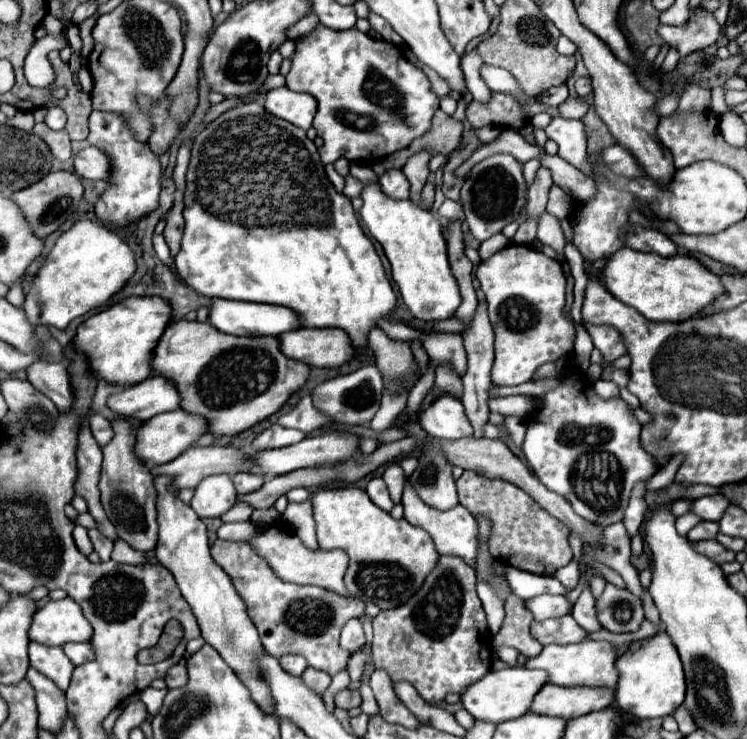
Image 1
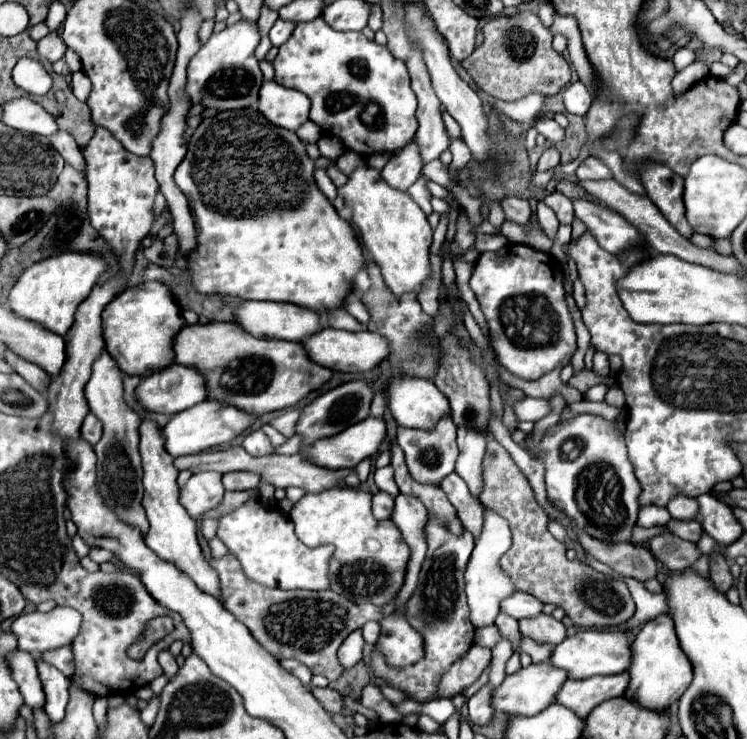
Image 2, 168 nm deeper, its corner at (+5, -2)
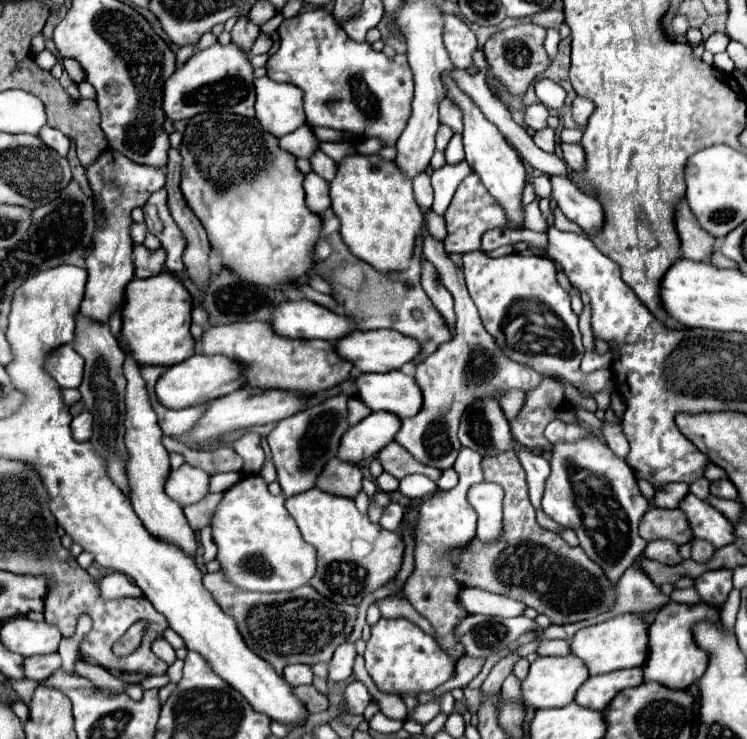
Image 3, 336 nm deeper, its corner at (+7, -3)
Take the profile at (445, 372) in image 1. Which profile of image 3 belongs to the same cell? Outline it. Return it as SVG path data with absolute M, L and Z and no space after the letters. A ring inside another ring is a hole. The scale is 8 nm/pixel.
M483 397L465 409L459 423L459 441L483 457L513 449L509 423L495 399Z

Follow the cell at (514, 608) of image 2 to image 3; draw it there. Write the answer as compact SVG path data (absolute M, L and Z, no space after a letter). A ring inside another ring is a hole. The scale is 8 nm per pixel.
M463 587L459 593L459 603L471 615L479 613L479 615L491 615L491 617L519 617L527 609L527 605L517 603L517 599L481 591L477 587Z

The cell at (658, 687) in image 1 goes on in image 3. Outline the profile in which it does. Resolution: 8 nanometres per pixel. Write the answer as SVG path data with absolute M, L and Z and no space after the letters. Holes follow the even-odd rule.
M667 603L659 609L655 621L649 625L649 655L643 669L643 681L655 681L667 689L687 689L693 685L707 667L707 655L697 647L691 637L691 627L703 619L717 619L719 611L709 605L681 605L681 603Z

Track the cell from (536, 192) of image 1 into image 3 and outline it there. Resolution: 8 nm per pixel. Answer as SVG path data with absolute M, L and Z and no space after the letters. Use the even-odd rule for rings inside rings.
M547 127L545 131L537 131L533 141L537 143L539 149L547 151L547 153L553 153L555 151L555 131L551 127Z

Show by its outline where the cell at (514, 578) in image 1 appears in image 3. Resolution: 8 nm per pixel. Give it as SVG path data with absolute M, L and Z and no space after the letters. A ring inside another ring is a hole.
M479 483L477 487L471 487L469 491L469 503L475 507L479 515L477 525L477 539L481 543L493 543L499 537L503 537L503 515L501 515L501 503L503 503L503 491L495 483Z

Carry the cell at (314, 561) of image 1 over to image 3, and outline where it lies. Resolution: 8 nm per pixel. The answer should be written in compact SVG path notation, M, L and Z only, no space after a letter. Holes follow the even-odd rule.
M247 475L237 483L237 487L231 487L225 491L215 517L211 521L213 527L213 539L219 547L217 559L221 563L221 569L225 571L227 579L235 583L241 589L247 591L293 591L297 587L303 587L311 581L315 575L315 551L301 539L299 527L285 509L285 497L283 495L271 495L267 489L267 483L259 475Z

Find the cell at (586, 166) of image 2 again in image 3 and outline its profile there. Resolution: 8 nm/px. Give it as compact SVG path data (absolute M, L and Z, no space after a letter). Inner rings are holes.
M563 143L561 145L561 149L563 149L563 159L567 161L567 165L573 169L573 171L583 171L585 169L585 151L583 151L583 147L581 145L567 145L567 143Z

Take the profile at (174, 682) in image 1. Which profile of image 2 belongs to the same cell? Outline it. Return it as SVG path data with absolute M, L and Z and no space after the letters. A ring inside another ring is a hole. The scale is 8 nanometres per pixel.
M161 650L161 652L159 652L159 664L161 664L163 674L165 674L167 678L173 678L173 676L177 674L177 670L179 670L179 664L177 664L175 656L173 656L169 650Z

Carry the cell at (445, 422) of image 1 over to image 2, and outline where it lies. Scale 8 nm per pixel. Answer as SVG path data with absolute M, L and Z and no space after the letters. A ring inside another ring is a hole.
M389 378L385 396L391 416L405 428L431 430L435 422L449 412L447 398L425 378Z

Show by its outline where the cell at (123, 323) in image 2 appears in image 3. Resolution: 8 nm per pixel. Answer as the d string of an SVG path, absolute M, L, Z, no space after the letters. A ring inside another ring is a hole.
M163 271L155 277L147 279L133 279L125 287L125 303L121 309L121 339L119 345L125 353L131 353L133 361L137 365L161 365L169 367L175 363L185 361L191 357L195 339L189 333L191 325L191 311L193 303L189 299L189 291L185 291L183 283L171 275L169 271Z

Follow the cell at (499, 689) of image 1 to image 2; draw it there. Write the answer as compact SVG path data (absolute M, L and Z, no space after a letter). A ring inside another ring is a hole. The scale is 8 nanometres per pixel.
M549 662L531 664L529 668L521 668L519 672L505 678L505 682L493 690L493 708L505 712L509 716L535 716L555 702L557 690L567 680L567 672L551 666Z

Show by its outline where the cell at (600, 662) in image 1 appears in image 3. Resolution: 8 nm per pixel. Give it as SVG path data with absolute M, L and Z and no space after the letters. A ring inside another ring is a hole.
M617 615L609 621L579 629L569 643L571 643L571 653L585 663L589 675L641 667L647 657L647 625L637 615L621 615L621 617Z

